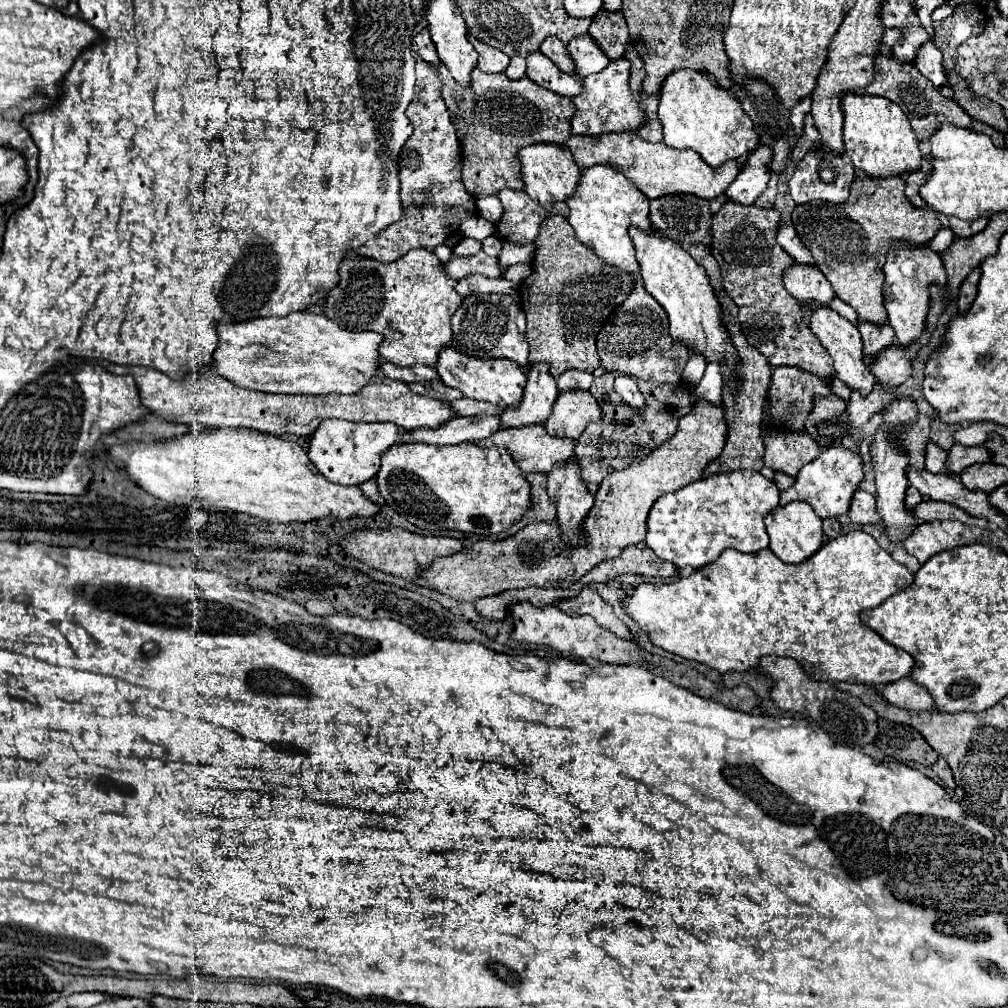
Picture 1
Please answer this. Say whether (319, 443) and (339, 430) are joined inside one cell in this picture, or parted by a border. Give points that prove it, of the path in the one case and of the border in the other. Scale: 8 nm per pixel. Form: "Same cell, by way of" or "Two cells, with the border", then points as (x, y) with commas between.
Same cell, by way of (323, 429)

